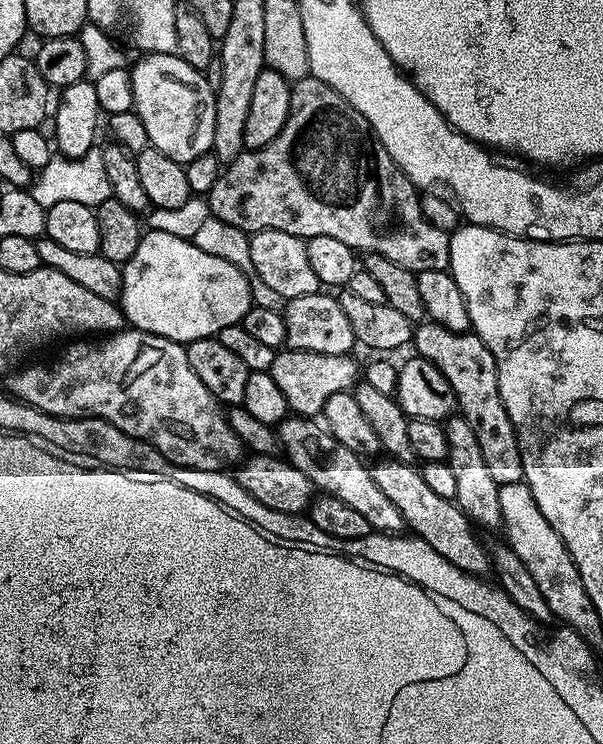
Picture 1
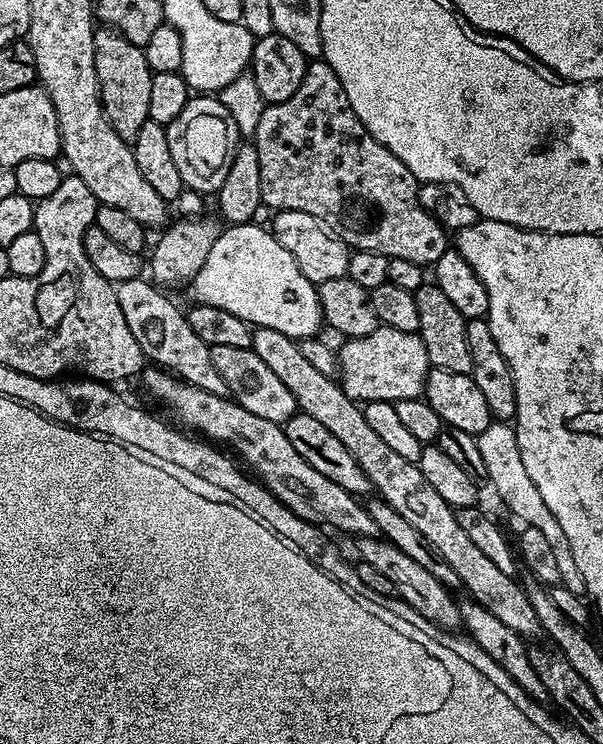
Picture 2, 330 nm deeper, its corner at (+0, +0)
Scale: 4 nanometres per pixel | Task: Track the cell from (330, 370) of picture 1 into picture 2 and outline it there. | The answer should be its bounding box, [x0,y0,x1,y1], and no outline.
[338,328,430,400]

